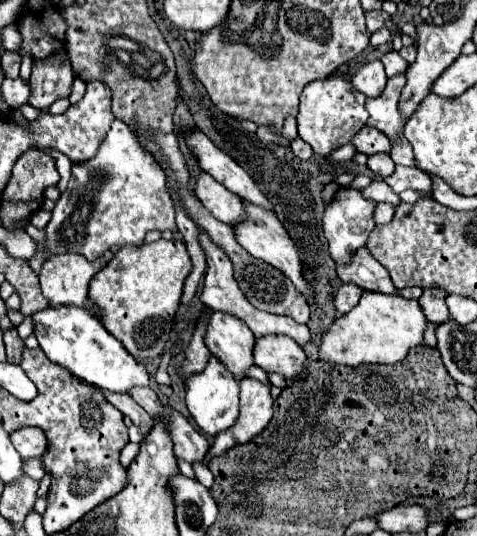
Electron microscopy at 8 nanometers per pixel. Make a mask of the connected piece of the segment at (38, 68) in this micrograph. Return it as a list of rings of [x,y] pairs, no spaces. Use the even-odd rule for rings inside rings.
[[[55,52],[55,56],[35,58],[31,72],[31,96],[29,104],[39,110],[47,110],[57,98],[67,98],[71,94],[71,84],[75,74],[71,70],[69,56],[65,52]]]

